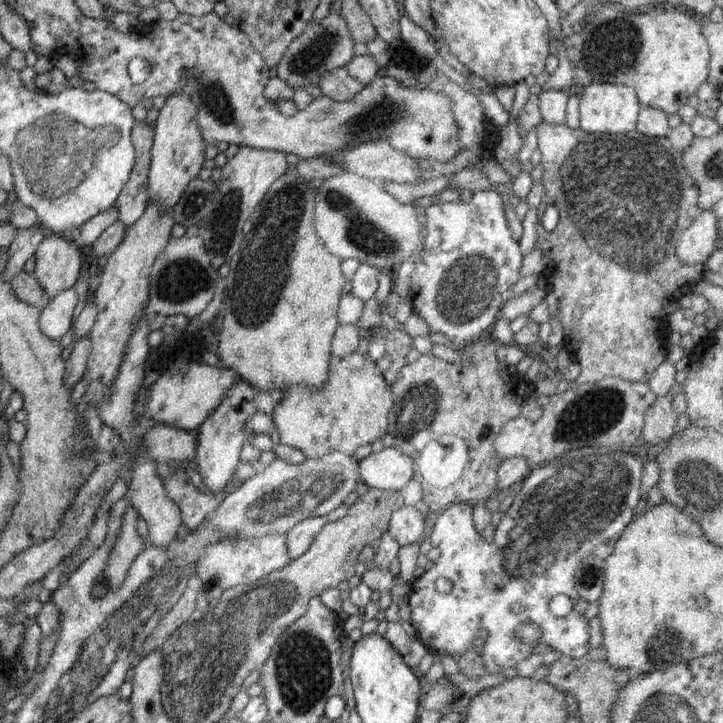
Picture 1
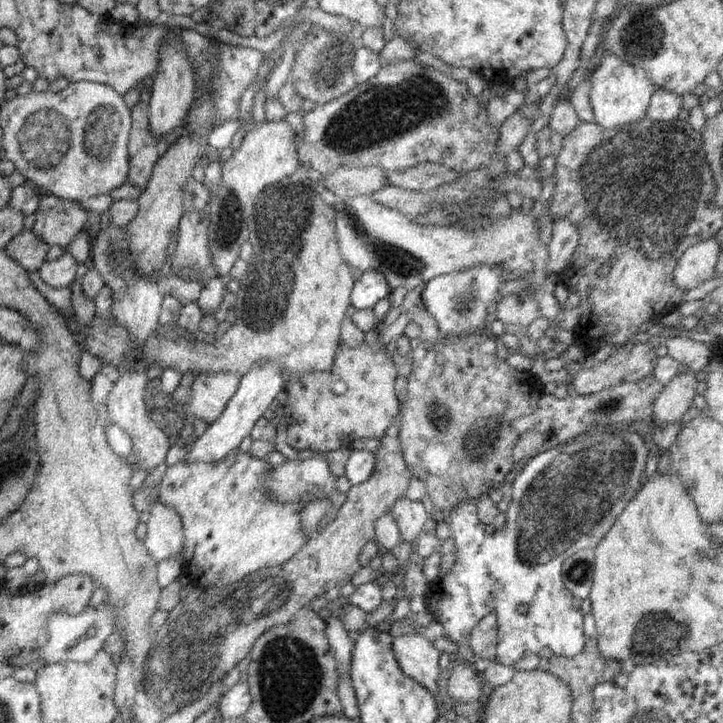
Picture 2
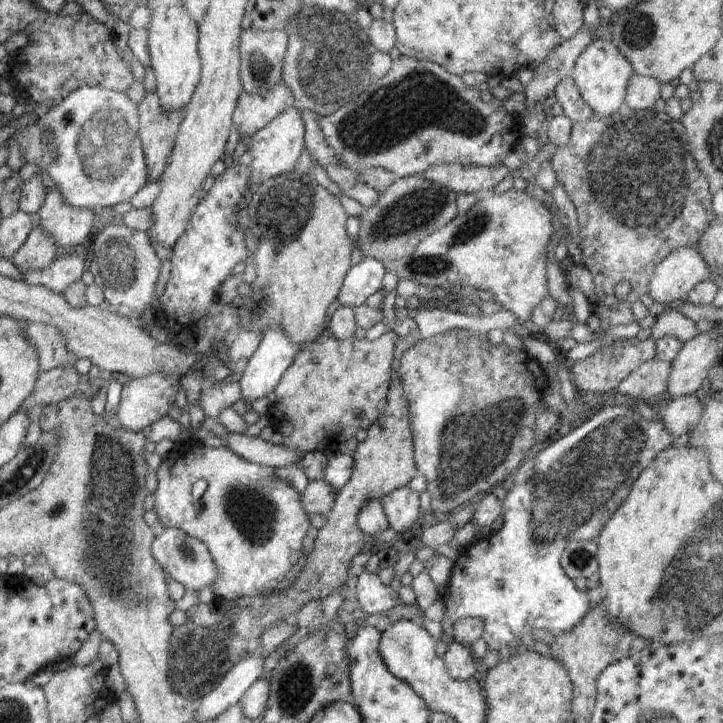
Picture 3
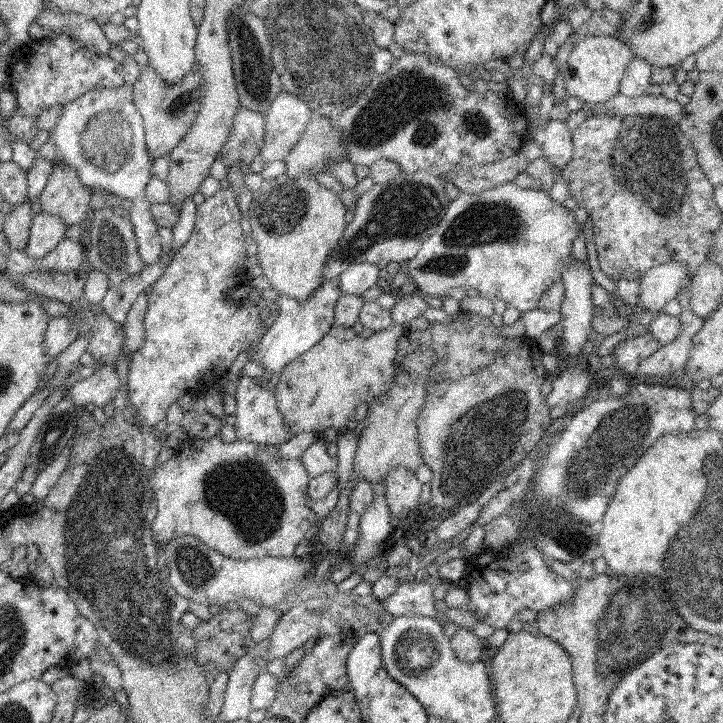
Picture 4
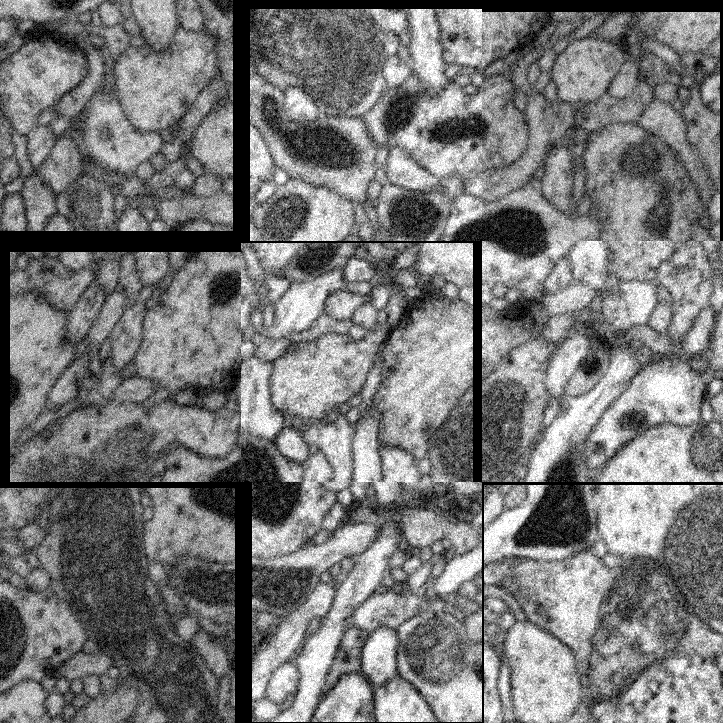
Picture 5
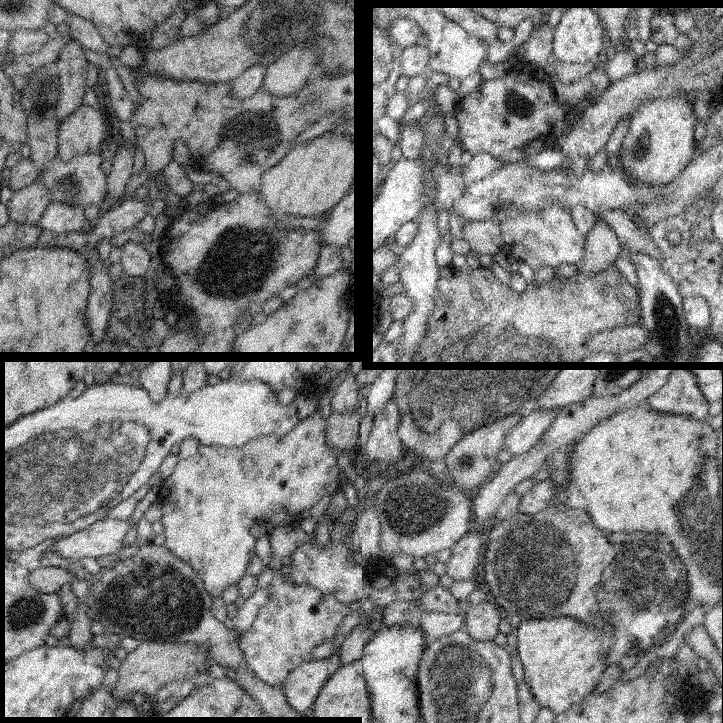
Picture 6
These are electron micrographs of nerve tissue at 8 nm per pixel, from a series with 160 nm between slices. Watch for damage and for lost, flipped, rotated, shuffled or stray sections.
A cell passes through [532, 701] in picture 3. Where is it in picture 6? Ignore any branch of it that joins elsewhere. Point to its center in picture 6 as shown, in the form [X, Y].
[564, 661]

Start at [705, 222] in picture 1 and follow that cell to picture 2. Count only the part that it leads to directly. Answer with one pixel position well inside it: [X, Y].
[698, 266]

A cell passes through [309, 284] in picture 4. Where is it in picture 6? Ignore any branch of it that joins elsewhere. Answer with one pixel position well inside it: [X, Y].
[316, 175]

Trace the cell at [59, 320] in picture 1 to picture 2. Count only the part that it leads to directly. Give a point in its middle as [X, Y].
[61, 270]

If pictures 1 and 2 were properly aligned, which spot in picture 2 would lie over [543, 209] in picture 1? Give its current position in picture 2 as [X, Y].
[553, 214]

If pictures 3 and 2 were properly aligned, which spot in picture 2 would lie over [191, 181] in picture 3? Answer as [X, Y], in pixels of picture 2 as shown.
[185, 174]

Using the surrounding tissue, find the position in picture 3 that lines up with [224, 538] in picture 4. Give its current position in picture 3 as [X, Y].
[224, 538]

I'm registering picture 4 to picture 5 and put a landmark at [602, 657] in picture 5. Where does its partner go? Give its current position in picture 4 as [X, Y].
[601, 654]

